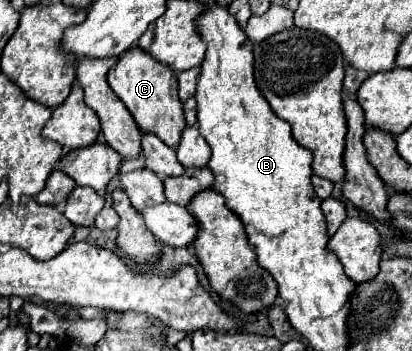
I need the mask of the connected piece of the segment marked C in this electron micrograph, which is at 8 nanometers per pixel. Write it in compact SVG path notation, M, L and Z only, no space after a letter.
M138 47L128 49L128 53L124 53L118 59L116 67L108 71L108 83L112 91L122 99L122 103L128 107L140 131L154 133L170 149L178 149L186 121L182 115L182 103L178 99L178 81L174 71L168 69L168 65L160 65L158 61L152 61L152 57L148 57L148 53L140 51Z

